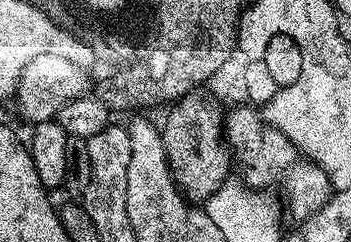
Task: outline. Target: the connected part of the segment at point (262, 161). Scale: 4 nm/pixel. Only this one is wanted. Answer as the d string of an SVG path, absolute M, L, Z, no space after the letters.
M244 105L236 110L228 109L225 114L225 137L228 147L233 151L234 161L243 165L242 181L251 188L283 186L283 194L287 197L286 213L288 210L295 220L308 218L331 199L331 178L316 162L304 158L281 131L267 125L262 113L254 105Z

